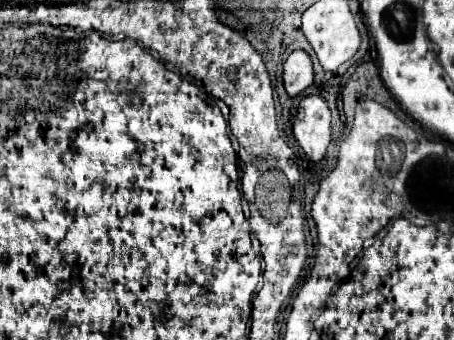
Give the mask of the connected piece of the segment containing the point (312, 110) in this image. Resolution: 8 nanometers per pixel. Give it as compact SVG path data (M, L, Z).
M311 94L301 100L293 122L293 134L309 160L323 160L331 142L331 112L321 96Z

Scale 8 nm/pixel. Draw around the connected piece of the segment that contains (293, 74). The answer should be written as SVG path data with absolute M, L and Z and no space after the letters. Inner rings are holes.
M295 50L283 64L283 86L291 98L313 84L313 64L307 52Z

